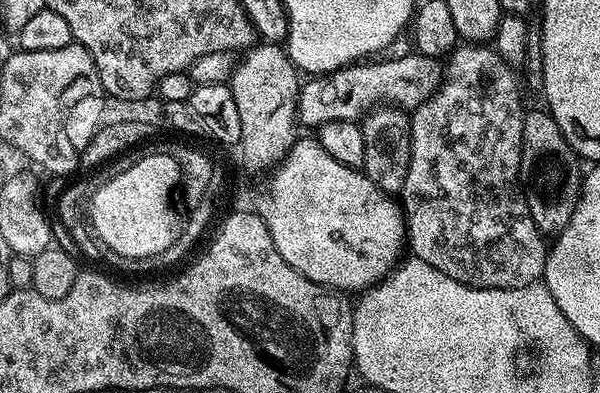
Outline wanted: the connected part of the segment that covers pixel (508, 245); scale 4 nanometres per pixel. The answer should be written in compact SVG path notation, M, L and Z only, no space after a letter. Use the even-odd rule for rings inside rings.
M465 42L453 49L447 60L447 79L442 83L440 91L412 109L409 125L411 126L411 162L407 166L407 178L399 193L399 203L405 213L405 231L407 248L416 259L427 262L427 266L435 266L435 270L443 270L447 278L455 278L455 282L463 282L472 288L522 288L528 284L538 283L545 275L545 258L547 240L537 229L525 204L522 189L517 189L517 180L521 176L521 139L523 138L523 107L521 108L521 92L517 89L519 76L514 69L503 62L496 47L486 46L481 42Z

